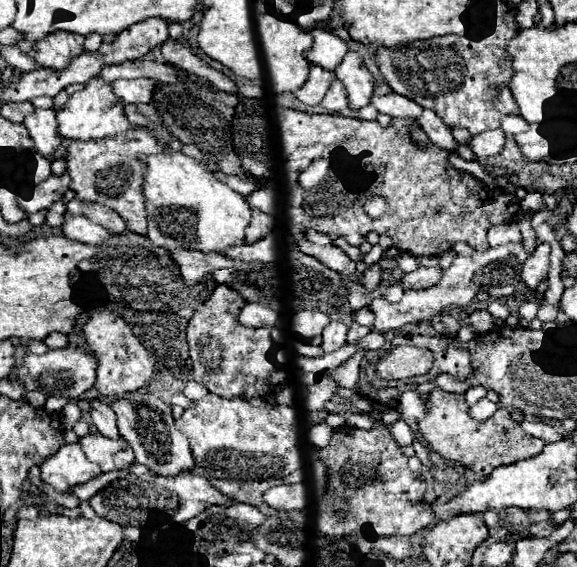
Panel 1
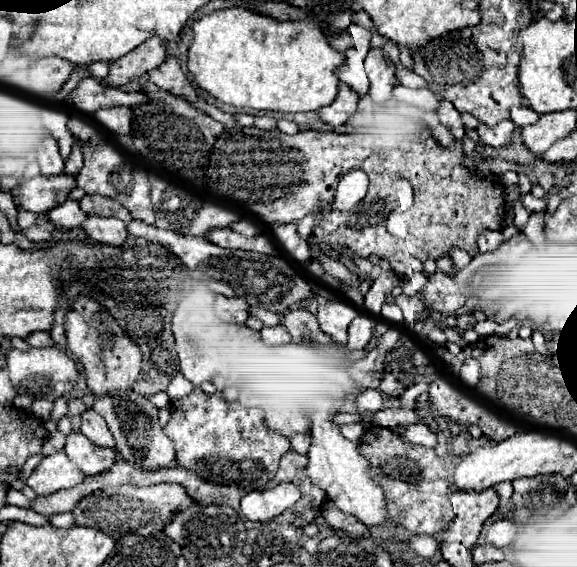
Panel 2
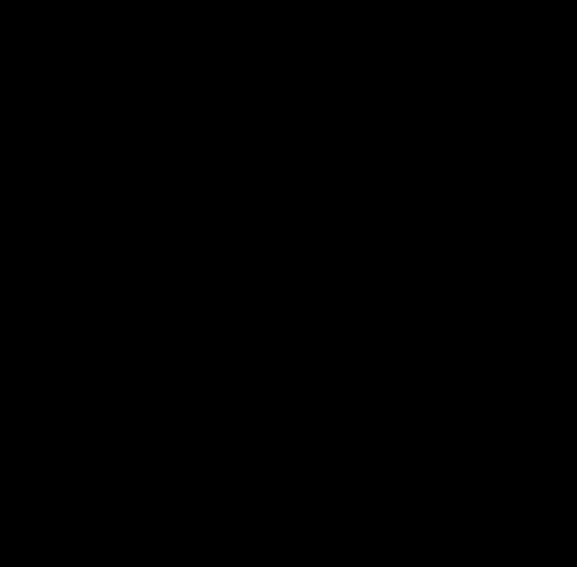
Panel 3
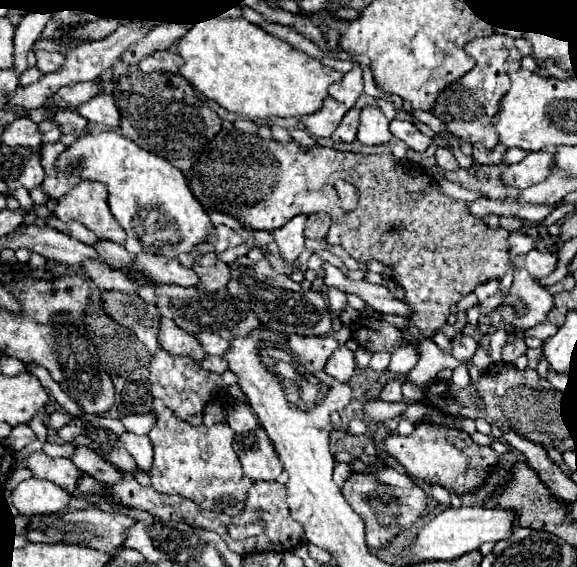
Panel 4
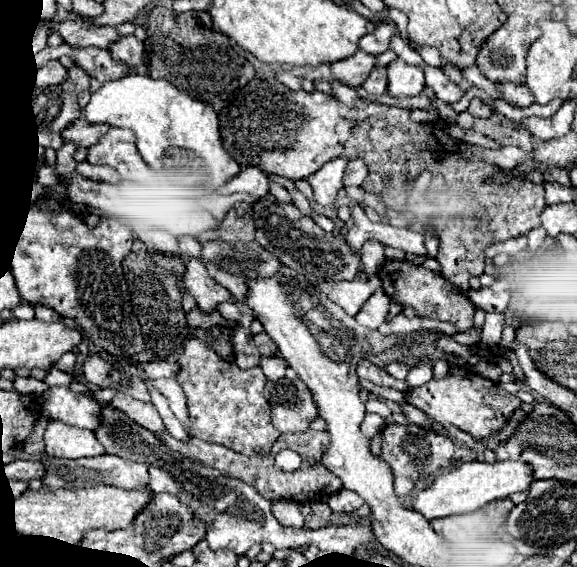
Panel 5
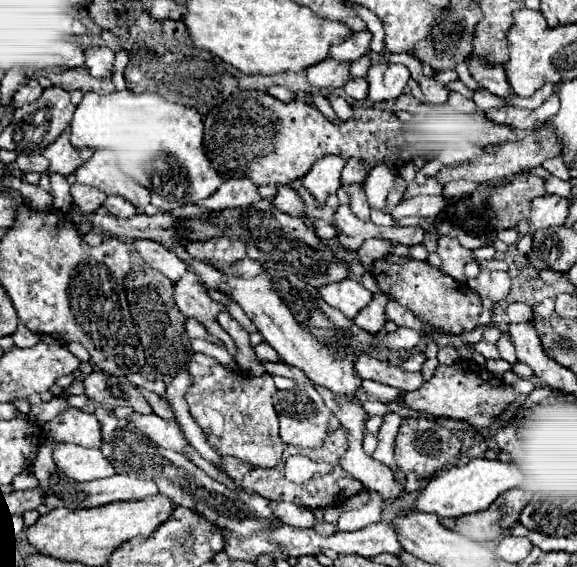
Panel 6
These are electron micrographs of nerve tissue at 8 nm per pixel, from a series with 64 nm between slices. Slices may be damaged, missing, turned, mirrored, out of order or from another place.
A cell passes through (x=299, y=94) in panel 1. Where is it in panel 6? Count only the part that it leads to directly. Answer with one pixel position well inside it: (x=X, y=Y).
(x=329, y=74)

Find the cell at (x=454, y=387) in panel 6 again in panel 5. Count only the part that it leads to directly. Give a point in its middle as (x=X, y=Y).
(x=475, y=406)

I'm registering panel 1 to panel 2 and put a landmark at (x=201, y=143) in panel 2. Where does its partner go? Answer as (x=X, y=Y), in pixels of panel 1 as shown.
(x=217, y=112)

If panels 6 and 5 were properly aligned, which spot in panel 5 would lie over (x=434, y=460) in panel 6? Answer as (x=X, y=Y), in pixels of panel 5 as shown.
(x=423, y=461)

